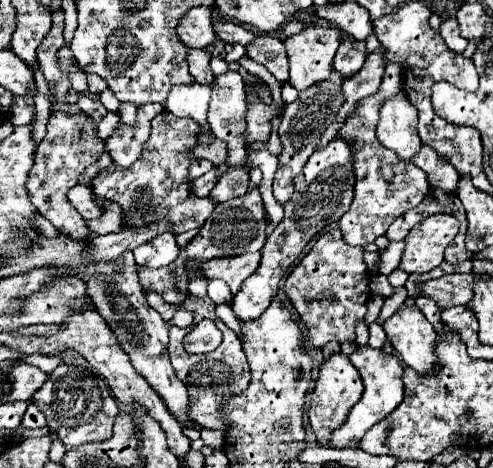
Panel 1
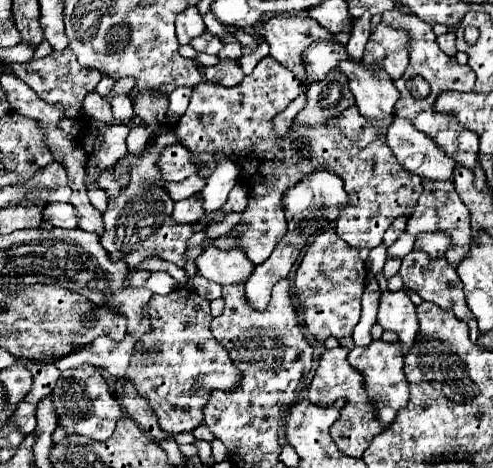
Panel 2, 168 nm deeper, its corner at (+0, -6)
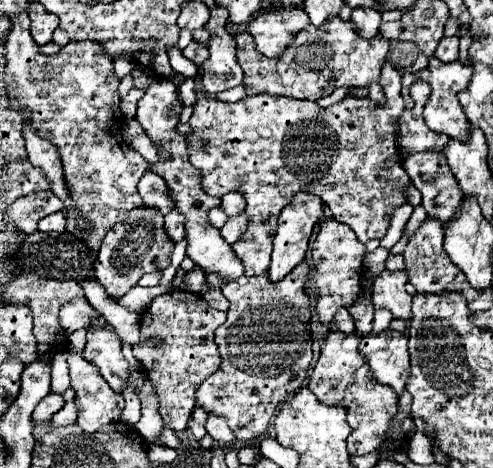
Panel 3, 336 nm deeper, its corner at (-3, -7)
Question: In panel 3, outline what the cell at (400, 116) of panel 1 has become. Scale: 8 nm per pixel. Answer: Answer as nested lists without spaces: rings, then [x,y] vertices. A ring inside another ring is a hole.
[[[332,16],[328,24],[320,28],[304,28],[296,34],[292,44],[284,50],[282,56],[264,58],[258,54],[256,46],[248,36],[236,34],[236,60],[244,70],[242,86],[248,96],[254,94],[270,94],[270,96],[288,96],[296,100],[320,100],[332,94],[338,86],[368,86],[370,100],[376,104],[386,104],[386,96],[378,84],[380,66],[386,60],[390,48],[390,40],[380,34],[372,40],[364,40],[356,32],[356,24],[342,20],[340,16]]]

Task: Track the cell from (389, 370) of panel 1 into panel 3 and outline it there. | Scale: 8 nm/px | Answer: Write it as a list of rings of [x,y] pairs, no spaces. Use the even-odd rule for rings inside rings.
[[[384,330],[380,334],[366,334],[360,342],[360,352],[366,356],[374,378],[388,384],[402,394],[408,380],[410,356],[408,356],[408,336],[396,330]]]

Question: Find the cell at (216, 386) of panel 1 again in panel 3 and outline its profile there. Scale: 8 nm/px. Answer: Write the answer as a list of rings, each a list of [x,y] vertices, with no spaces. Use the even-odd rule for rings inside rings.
[[[180,288],[154,298],[150,308],[142,314],[140,332],[146,342],[134,344],[132,352],[156,386],[156,394],[160,398],[160,414],[164,424],[172,430],[184,430],[188,426],[190,414],[194,410],[196,388],[204,378],[220,368],[222,358],[214,344],[214,330],[224,324],[224,320],[226,312],[210,308],[200,294],[190,294]],[[156,338],[160,338],[158,346],[152,344]]]

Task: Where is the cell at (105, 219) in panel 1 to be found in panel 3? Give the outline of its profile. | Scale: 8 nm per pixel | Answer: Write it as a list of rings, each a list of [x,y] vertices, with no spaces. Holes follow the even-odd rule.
[[[24,116],[24,138],[26,138],[26,150],[28,150],[28,162],[36,168],[40,168],[50,182],[50,190],[66,204],[66,208],[72,208],[72,200],[66,192],[66,182],[62,174],[62,162],[60,154],[54,144],[40,138],[38,132],[32,130],[28,118]]]

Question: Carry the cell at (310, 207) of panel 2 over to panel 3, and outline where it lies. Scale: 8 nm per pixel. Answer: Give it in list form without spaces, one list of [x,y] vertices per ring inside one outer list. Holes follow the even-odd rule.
[[[302,192],[302,194],[296,194],[292,198],[292,202],[282,210],[282,214],[278,218],[278,230],[276,230],[276,236],[274,236],[272,262],[270,262],[270,268],[268,268],[268,276],[270,276],[272,282],[282,280],[292,268],[296,268],[304,260],[312,228],[322,218],[322,208],[324,208],[324,204],[318,196]]]

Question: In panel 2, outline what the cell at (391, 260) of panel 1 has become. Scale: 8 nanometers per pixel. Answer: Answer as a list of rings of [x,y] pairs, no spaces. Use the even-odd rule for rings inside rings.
[[[401,235],[401,237],[387,249],[387,255],[389,255],[389,257],[399,257],[399,259],[403,259],[403,257],[413,249],[413,241],[415,241],[413,235]]]

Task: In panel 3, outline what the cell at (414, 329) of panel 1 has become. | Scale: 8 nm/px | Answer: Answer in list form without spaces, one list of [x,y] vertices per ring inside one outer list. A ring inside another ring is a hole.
[[[384,270],[382,274],[378,274],[372,286],[374,308],[386,308],[394,314],[394,318],[404,318],[406,322],[410,322],[412,296],[406,292],[406,284],[408,284],[406,270],[398,270],[398,272]]]

